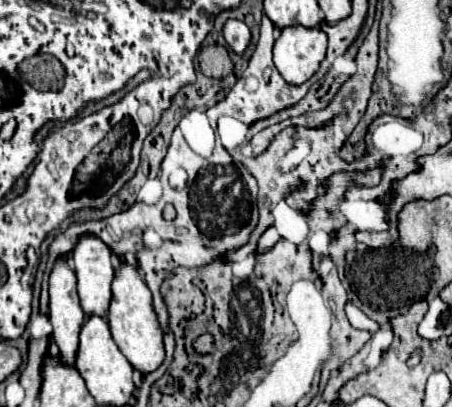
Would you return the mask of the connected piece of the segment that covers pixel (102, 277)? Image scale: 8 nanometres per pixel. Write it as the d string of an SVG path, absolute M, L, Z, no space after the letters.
M85 236L73 250L77 292L87 316L107 318L111 304L111 282L115 276L111 250L95 236Z

